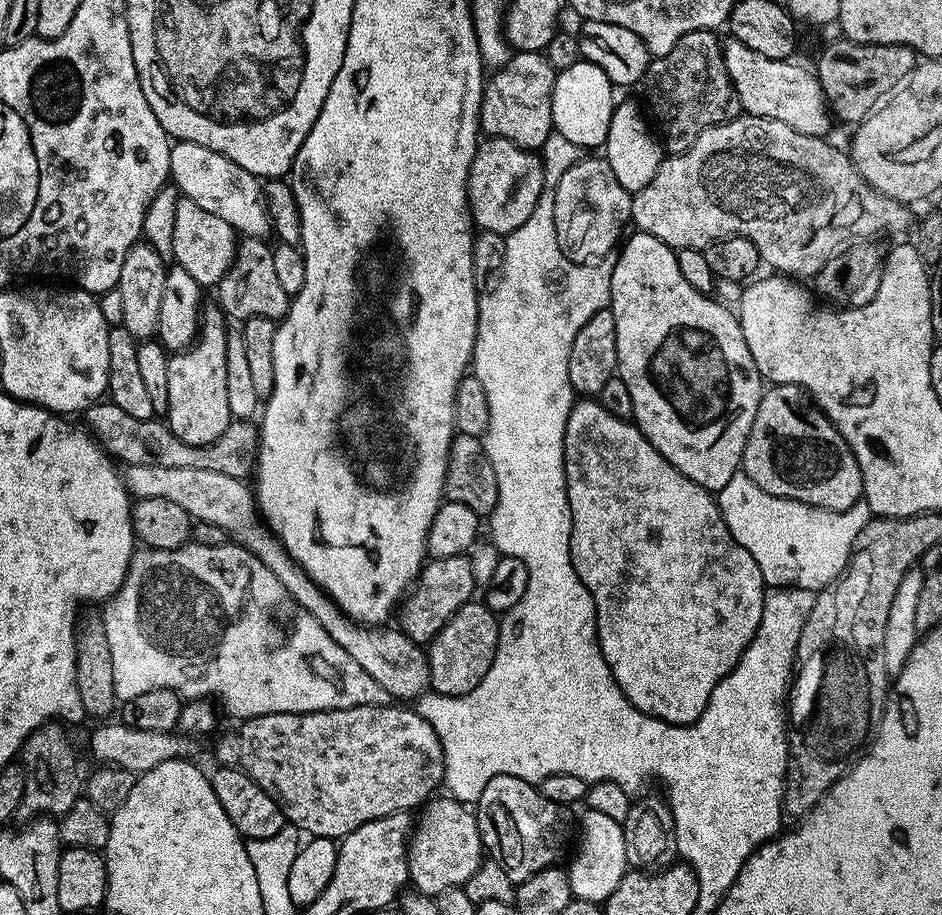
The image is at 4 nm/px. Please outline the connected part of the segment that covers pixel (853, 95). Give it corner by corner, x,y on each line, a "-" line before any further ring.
837,38
824,48
814,71
820,79
824,97
837,121
845,120
851,126
876,111
903,81
916,69
918,53
913,48
897,44
859,44
853,40

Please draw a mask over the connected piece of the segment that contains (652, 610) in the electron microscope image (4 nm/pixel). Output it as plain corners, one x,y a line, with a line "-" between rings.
580,398
572,405
572,409
568,415
568,421
566,422
566,434
564,435
564,481
566,482
566,494
568,495
570,514
572,515
570,558
572,559
574,570
578,574
578,578
584,583
586,590
590,590
590,598
594,598
594,606
596,607
596,637
600,643
602,654
606,658
606,662
610,666
610,670
622,690
622,694
626,694
626,698
629,702
638,710
645,712
647,716
664,720
667,724
695,724
696,719
706,710
708,699
714,690
714,686
718,686
722,682
722,678
726,678
726,674
730,674
734,670
734,666
739,662
742,658
742,654
750,646
750,642
762,622
762,606
764,605
766,585
762,578
762,570
758,570
758,562
754,562
754,558
750,558
750,550
746,550
742,546
738,546
738,542
734,542
734,538
730,534
730,530
726,526
726,522
720,513
717,497
709,492
708,489
698,486
693,480
686,478
686,474
682,474
676,469
675,466
646,439
644,433
636,427
635,423
623,420
622,418
614,418
614,414
610,414
610,410
606,410
600,405
599,399

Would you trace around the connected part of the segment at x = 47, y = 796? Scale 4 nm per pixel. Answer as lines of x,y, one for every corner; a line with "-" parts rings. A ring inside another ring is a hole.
46,722
28,736
21,748
20,760
24,765
26,787
15,815
19,821
27,822
39,816
59,818
81,797
82,776
74,771
76,760
61,726
58,722

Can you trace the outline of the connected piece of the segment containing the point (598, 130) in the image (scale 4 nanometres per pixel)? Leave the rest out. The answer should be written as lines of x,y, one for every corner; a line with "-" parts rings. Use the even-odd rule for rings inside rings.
582,58
574,62
574,66
557,72
552,95
553,129
582,150
603,149
607,142
607,130
614,107
612,92
614,86
610,78
606,78
606,74
602,74
602,70
589,60

